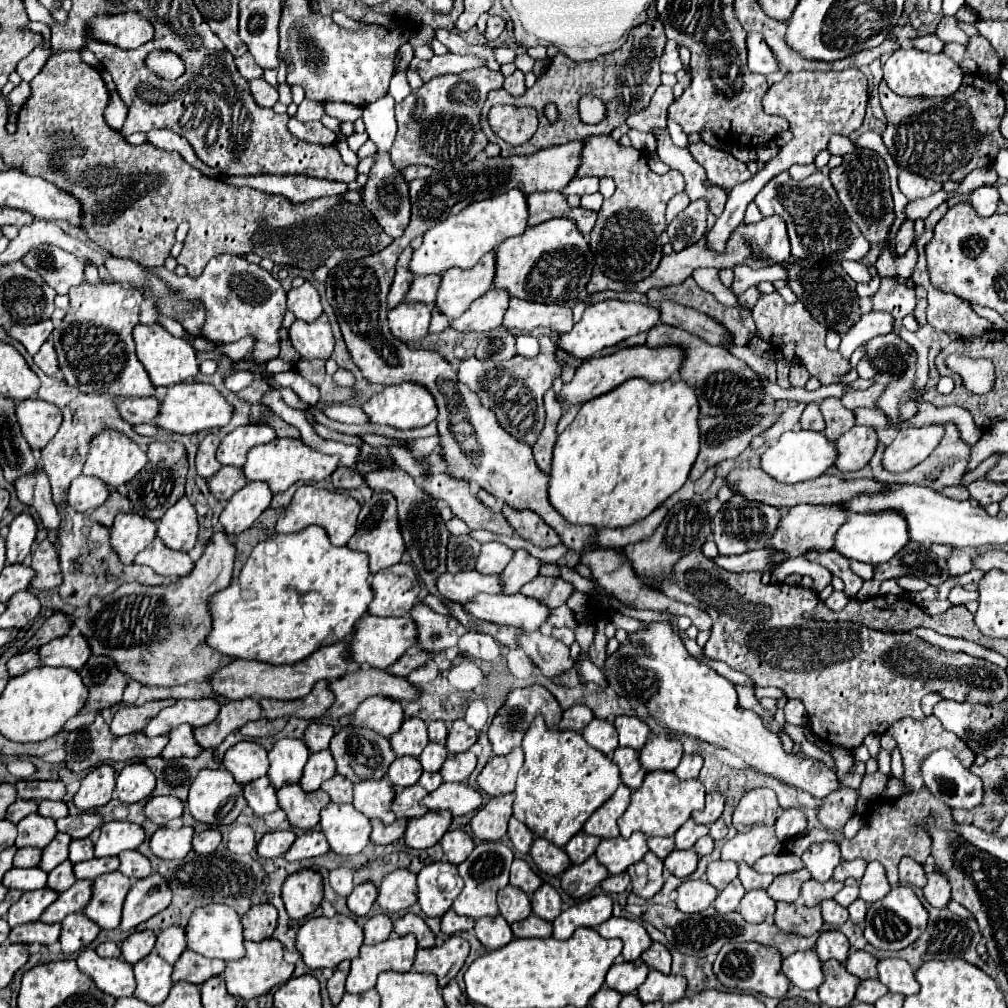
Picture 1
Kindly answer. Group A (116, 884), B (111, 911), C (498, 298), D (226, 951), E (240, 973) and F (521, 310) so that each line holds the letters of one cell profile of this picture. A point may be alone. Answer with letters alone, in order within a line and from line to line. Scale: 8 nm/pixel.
A B
C
D
E
F

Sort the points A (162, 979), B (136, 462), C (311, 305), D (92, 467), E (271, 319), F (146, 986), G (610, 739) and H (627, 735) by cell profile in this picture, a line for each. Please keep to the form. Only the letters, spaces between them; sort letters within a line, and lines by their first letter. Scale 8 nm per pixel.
A F
B D
C
E
G
H

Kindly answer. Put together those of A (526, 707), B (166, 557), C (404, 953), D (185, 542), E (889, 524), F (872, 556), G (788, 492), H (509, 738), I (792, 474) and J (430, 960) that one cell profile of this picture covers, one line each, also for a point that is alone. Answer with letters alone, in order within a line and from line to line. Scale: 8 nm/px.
A H
B
C
D
E F
G
I
J

